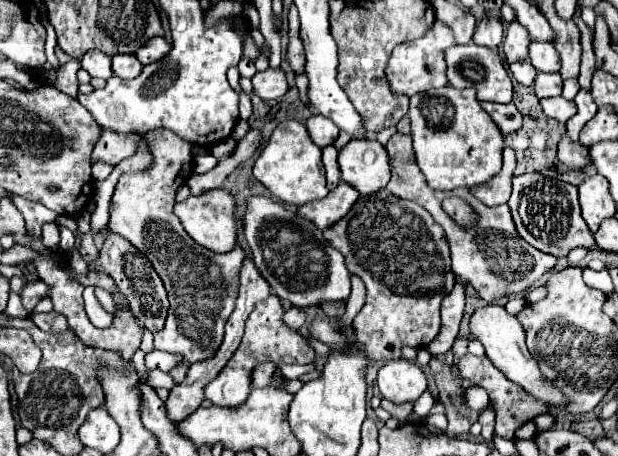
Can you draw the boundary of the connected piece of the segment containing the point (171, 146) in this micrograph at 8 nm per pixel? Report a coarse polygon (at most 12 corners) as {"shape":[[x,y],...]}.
{"shape":[[146,136],[152,166],[122,174],[108,228],[166,286],[156,350],[214,356],[244,250],[216,254],[172,208],[190,142]]}

